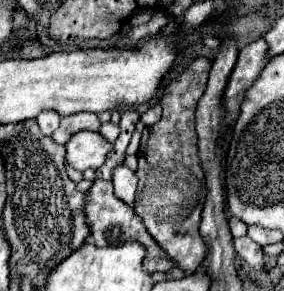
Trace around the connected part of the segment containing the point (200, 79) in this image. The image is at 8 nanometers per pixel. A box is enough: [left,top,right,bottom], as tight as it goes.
[134,57,212,275]

